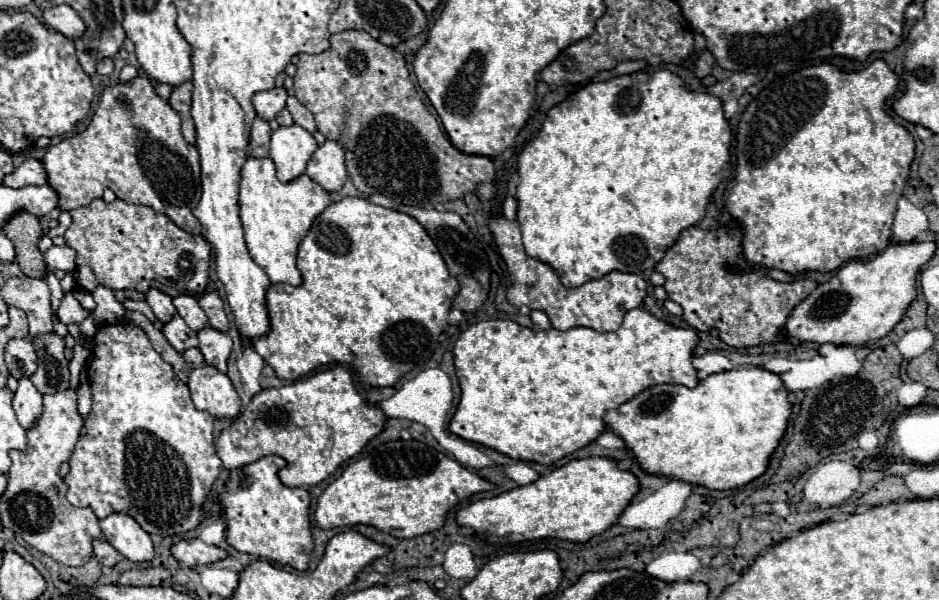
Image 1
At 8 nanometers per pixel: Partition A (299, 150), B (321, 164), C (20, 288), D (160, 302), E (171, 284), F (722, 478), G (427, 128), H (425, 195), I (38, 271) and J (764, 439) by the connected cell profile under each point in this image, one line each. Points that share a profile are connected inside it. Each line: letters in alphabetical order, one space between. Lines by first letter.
A
B
C
D
E
F J
G H
I

